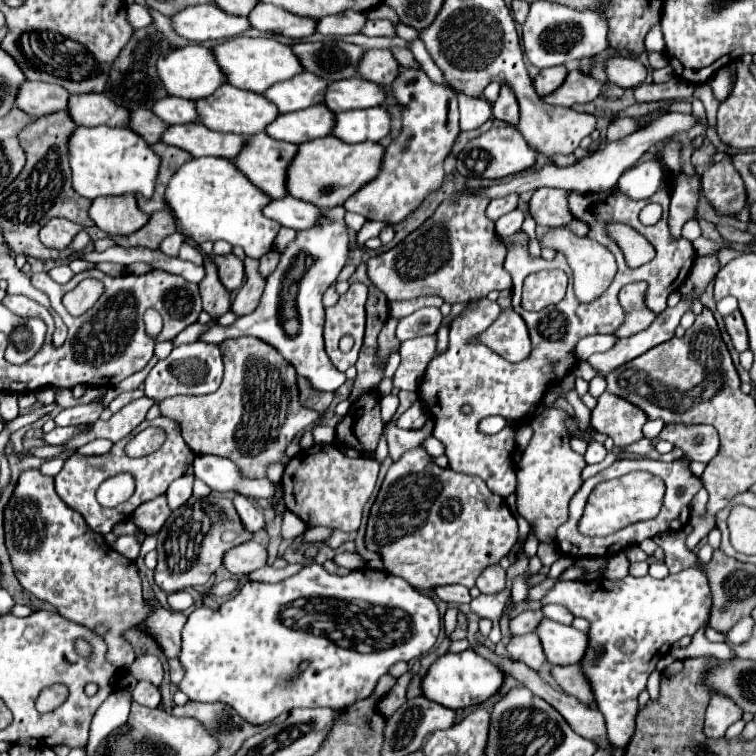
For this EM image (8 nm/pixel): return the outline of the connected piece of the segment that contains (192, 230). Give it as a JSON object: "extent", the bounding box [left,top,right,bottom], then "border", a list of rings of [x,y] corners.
{"extent":[164,158,280,260],"border":[[[192,158],[170,178],[164,200],[176,218],[176,230],[196,244],[206,240],[226,240],[232,246],[242,246],[248,258],[260,260],[272,250],[272,242],[280,224],[262,216],[262,208],[270,198],[252,186],[242,172],[226,158]]]}

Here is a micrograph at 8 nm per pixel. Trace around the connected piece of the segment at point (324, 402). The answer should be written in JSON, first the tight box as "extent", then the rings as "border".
{"extent":[298,376,334,412],"border":[[[298,376],[298,390],[300,390],[300,402],[316,412],[326,412],[328,406],[332,404],[334,394],[324,394],[324,392],[316,392],[310,388],[310,384],[306,382],[306,378]]]}

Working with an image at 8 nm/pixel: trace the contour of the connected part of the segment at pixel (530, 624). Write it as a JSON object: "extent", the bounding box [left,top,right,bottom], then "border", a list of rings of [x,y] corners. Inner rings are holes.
{"extent":[510,612,544,636],"border":[[[522,612],[510,621],[510,631],[513,636],[526,634],[526,632],[534,632],[536,626],[540,624],[540,620],[544,618],[544,614],[538,612]]]}

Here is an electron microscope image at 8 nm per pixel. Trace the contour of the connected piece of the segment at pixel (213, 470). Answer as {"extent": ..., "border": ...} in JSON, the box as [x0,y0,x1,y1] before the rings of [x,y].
{"extent":[194,456,276,498],"border":[[[196,456],[194,458],[194,476],[204,480],[216,492],[240,492],[244,496],[274,498],[276,484],[268,478],[250,480],[238,474],[234,462],[220,456]]]}

